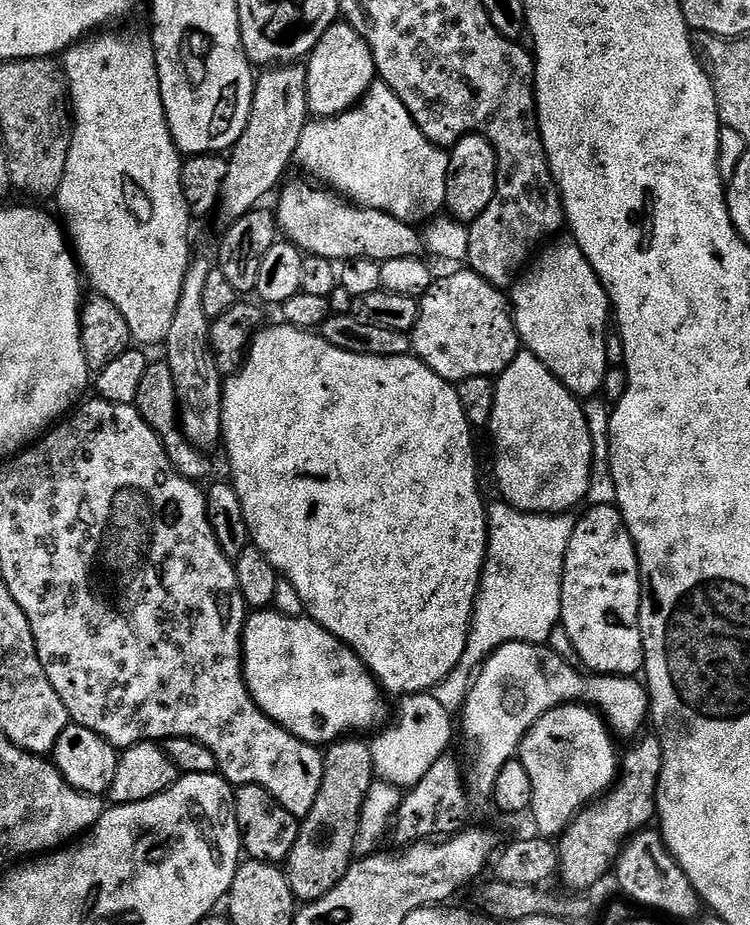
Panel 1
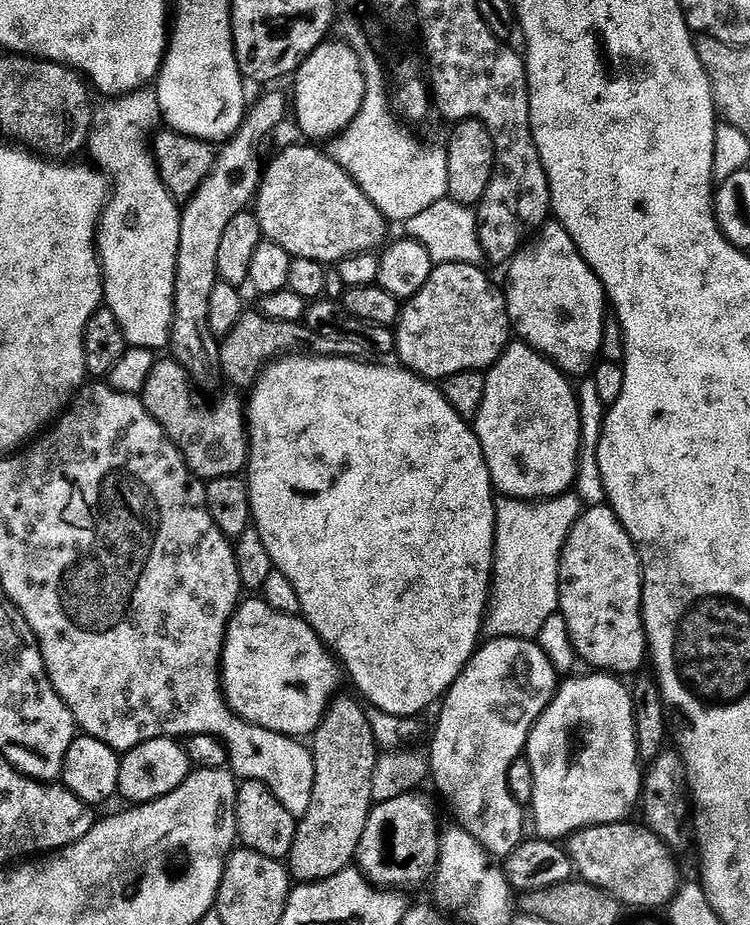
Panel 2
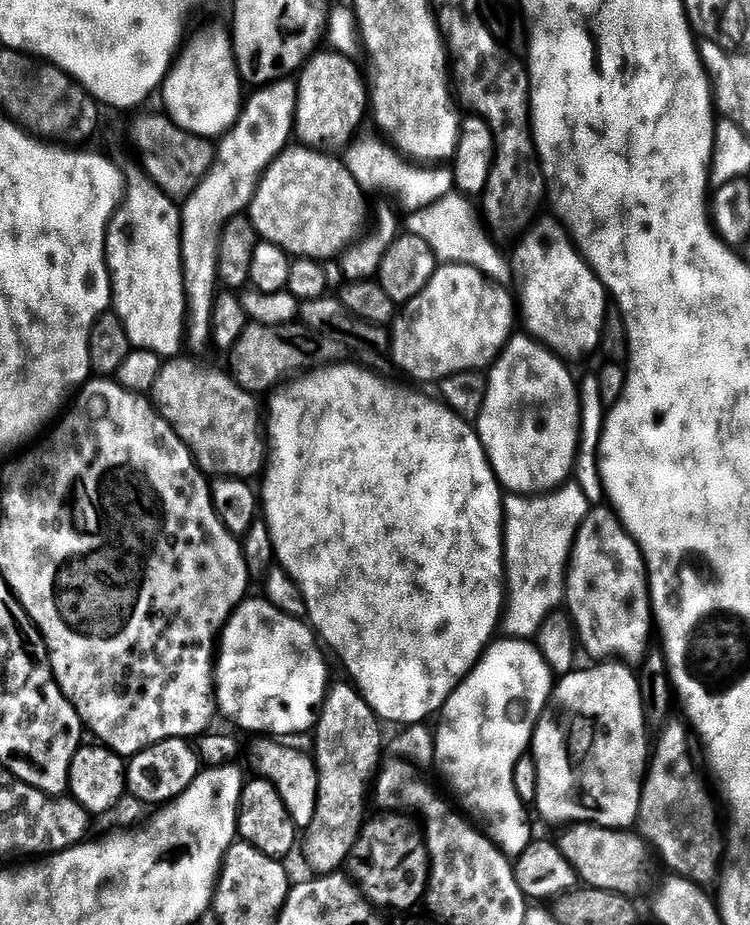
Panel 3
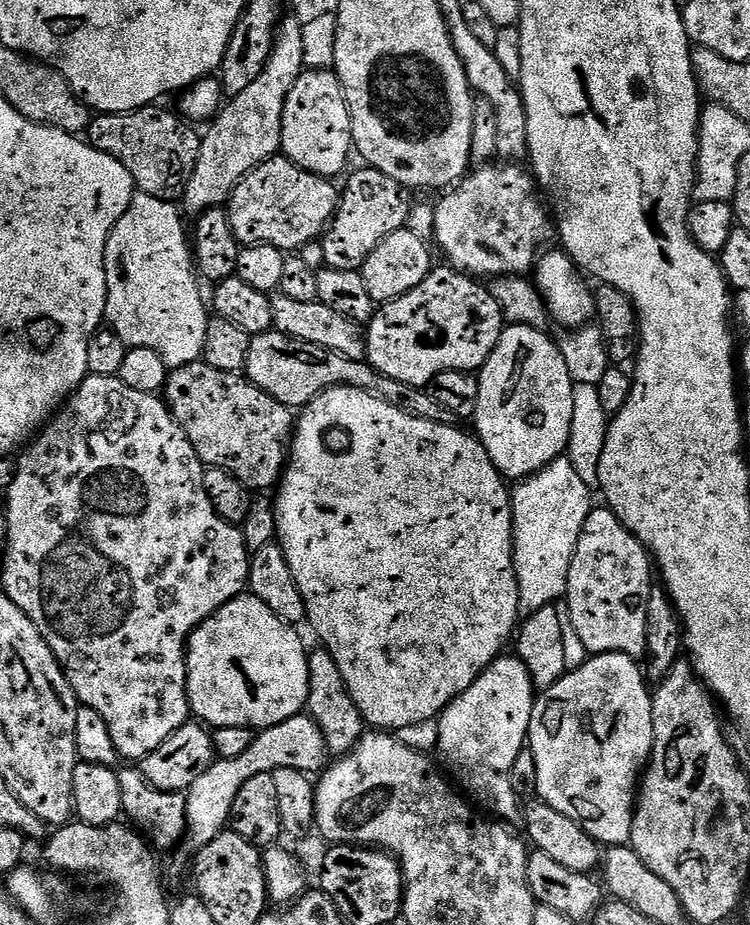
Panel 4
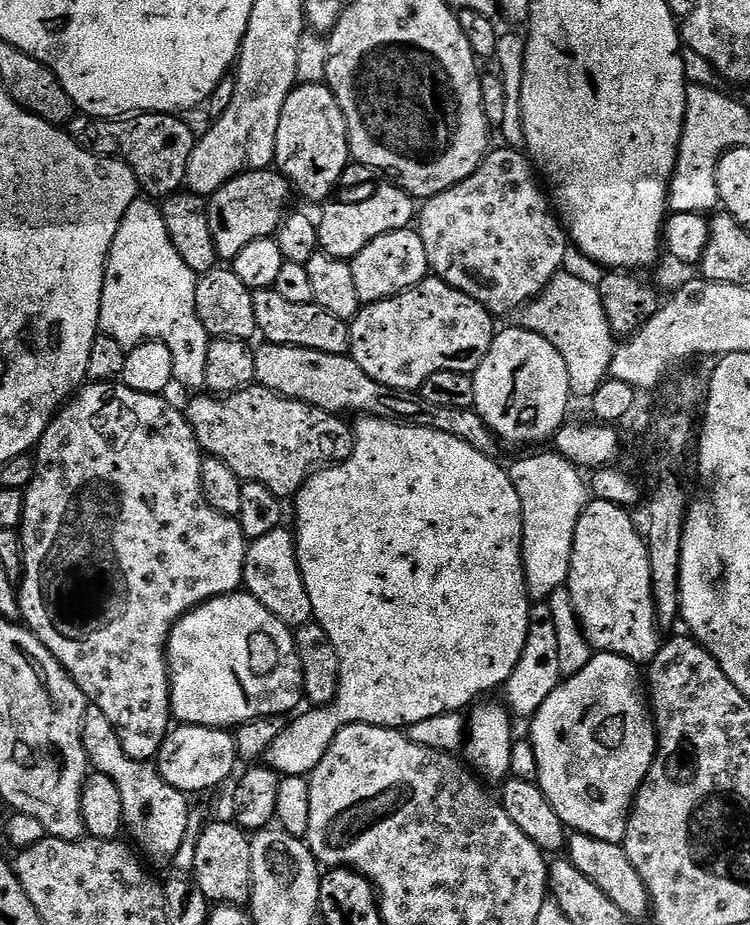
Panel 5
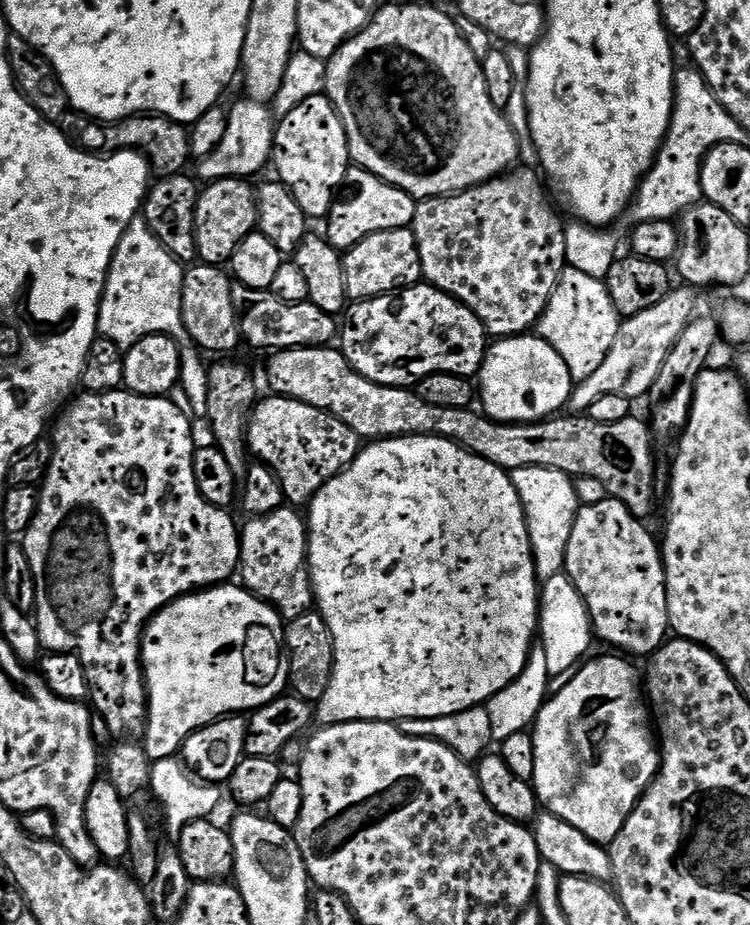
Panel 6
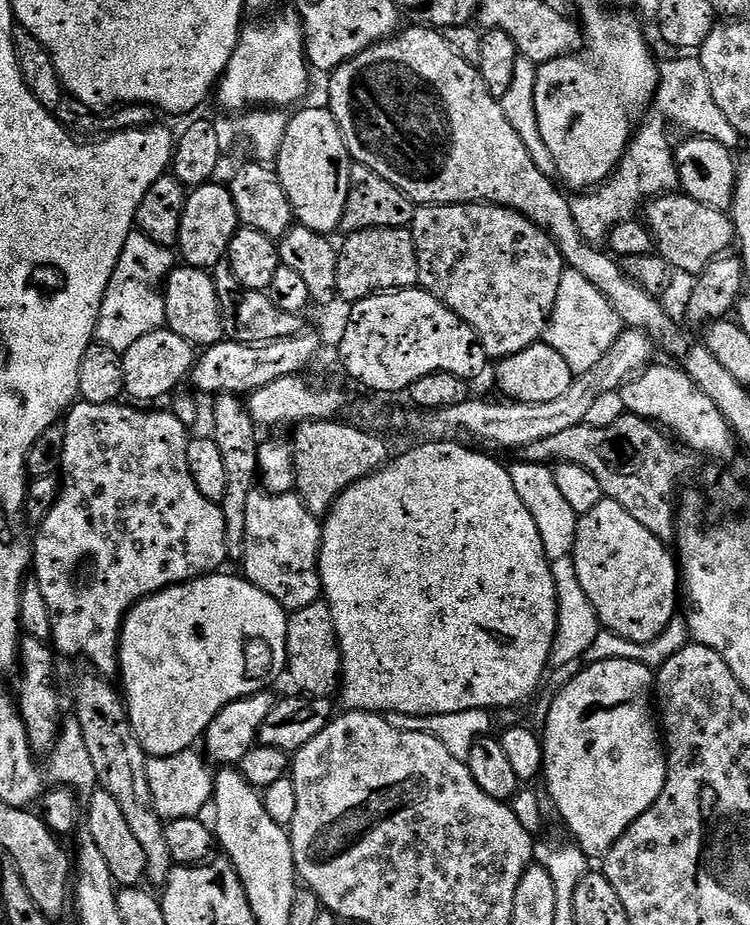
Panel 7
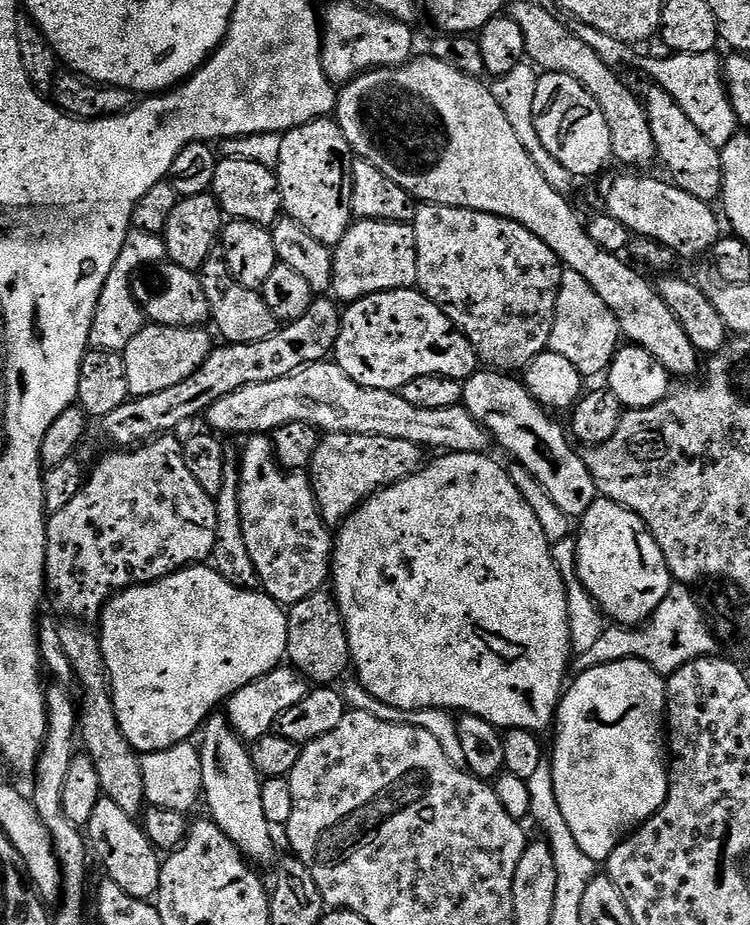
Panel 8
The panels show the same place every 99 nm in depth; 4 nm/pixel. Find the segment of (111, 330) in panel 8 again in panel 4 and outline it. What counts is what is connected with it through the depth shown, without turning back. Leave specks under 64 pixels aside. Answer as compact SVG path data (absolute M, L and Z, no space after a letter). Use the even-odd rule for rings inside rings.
M143 194L133 196L132 205L128 207L126 214L122 214L122 218L118 218L118 222L106 242L106 258L104 259L106 286L108 287L108 301L106 302L106 310L104 311L107 327L111 328L114 334L118 334L118 338L122 338L122 342L129 349L145 348L146 350L154 350L160 355L162 362L166 362L166 366L170 370L181 368L187 364L195 364L203 357L206 330L208 329L208 321L210 319L209 305L206 303L205 297L204 300L200 297L200 288L196 285L198 273L194 267L194 253L190 247L190 236L189 233L184 233L184 220L180 217L181 209L179 207L176 209L176 206L173 201L159 200L153 196Z

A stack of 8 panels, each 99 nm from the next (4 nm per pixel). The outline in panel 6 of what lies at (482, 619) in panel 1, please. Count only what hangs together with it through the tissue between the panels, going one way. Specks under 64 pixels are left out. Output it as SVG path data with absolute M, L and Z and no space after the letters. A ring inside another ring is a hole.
M526 466L522 470L514 470L510 475L524 507L536 575L541 581L549 580L554 578L554 574L564 571L570 530L574 530L576 515L582 507L576 493L576 480L562 470L550 470L546 466Z

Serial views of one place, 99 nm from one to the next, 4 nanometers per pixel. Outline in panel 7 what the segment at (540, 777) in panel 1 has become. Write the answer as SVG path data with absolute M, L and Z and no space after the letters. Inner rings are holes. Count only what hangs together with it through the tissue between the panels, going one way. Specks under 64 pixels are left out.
M600 660L597 664L592 664L589 668L584 668L560 693L556 696L556 701L552 704L552 709L548 712L548 721L544 724L542 731L544 742L544 770L542 773L543 783L548 783L548 792L552 795L552 800L556 803L556 808L560 811L562 819L568 823L568 828L572 831L571 839L582 849L584 855L589 858L603 857L622 838L622 834L632 825L635 820L662 794L666 774L668 773L668 758L666 755L666 745L662 739L662 728L658 723L658 712L654 707L654 672L646 665L639 664L636 660Z

